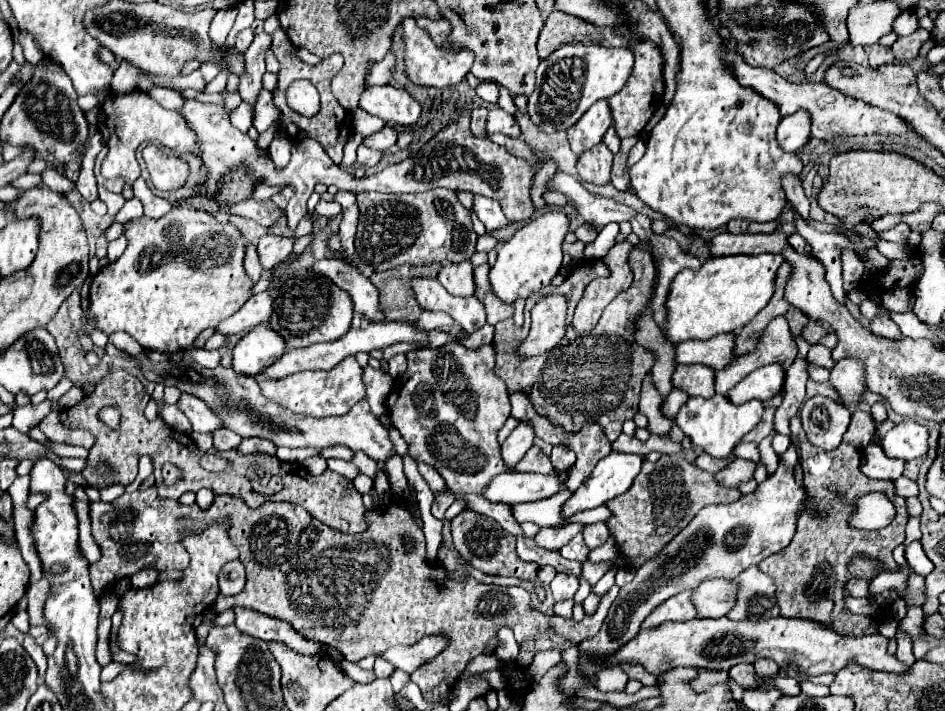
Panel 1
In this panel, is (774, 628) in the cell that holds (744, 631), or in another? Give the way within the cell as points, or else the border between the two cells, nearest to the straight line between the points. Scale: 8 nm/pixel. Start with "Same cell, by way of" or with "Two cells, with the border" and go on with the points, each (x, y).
Same cell, by way of (776, 633)

